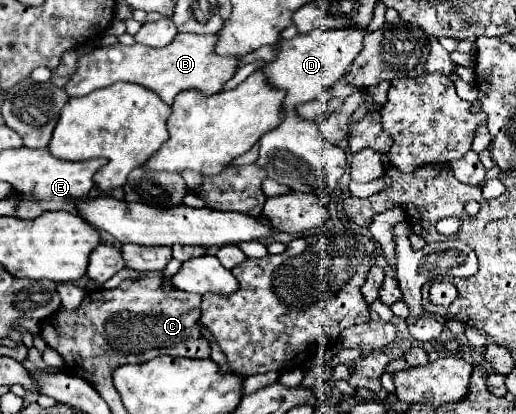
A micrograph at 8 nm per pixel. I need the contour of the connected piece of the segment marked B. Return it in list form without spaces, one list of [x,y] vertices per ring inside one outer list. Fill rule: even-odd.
[[[177,34],[175,40],[163,48],[147,48],[141,44],[133,46],[103,46],[81,56],[77,60],[77,70],[71,74],[65,92],[69,98],[85,96],[97,88],[111,86],[115,82],[135,82],[153,90],[165,104],[171,104],[173,98],[183,90],[197,90],[205,96],[211,96],[221,90],[221,86],[235,74],[235,58],[219,58],[213,52],[215,34],[195,36],[195,34]]]

